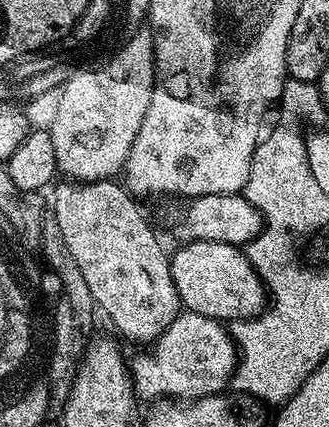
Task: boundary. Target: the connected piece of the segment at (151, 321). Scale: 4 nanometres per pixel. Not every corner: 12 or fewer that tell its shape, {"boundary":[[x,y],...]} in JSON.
{"boundary":[[115,179],[50,196],[95,307],[155,342],[180,315],[169,253]]}

